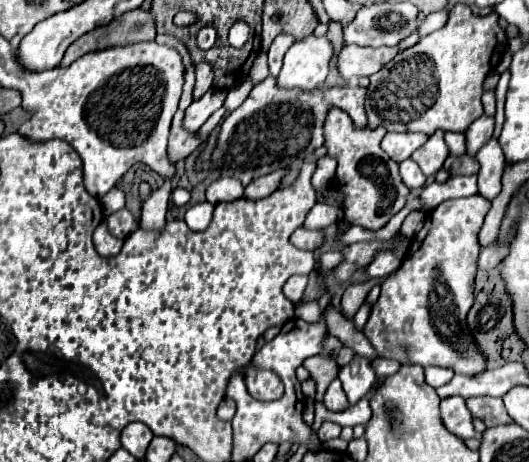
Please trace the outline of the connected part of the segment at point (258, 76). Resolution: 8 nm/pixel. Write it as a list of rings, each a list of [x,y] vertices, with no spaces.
[[[258,51],[256,59],[254,59],[252,67],[250,67],[248,77],[250,77],[250,79],[252,79],[252,83],[256,85],[256,83],[264,81],[268,75],[270,75],[270,73],[268,73],[268,65],[266,65],[266,51]]]

